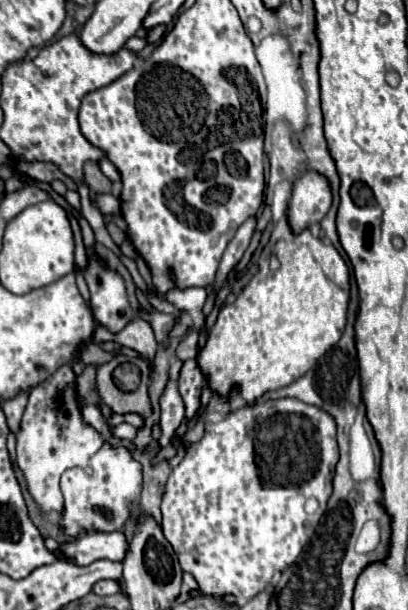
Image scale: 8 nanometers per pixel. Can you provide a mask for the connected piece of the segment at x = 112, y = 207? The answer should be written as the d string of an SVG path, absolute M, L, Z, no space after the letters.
M99 193L99 195L95 195L95 201L97 201L97 207L103 215L119 213L119 199L113 197L111 193Z

